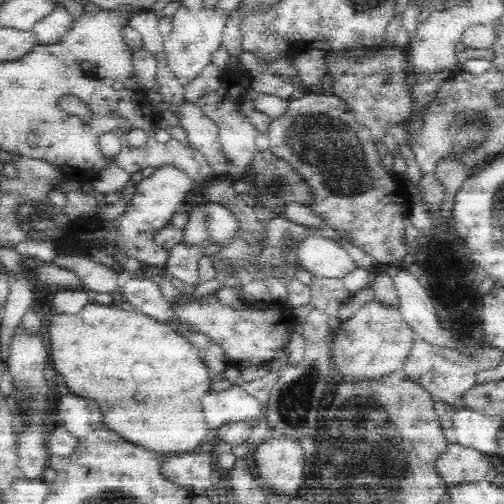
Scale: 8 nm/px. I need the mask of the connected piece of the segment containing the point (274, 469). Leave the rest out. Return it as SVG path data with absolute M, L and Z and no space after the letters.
M280 435L272 436L269 440L260 443L254 447L254 460L256 463L256 472L264 490L273 494L296 494L298 488L302 486L304 478L304 461L306 456L300 441L292 437Z

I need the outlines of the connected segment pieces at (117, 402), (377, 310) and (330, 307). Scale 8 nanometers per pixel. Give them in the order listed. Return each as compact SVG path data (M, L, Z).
M89 302L78 314L52 313L45 324L50 364L64 376L70 392L98 402L104 424L126 441L157 453L192 453L208 438L210 429L202 414L203 406L200 406L202 396L211 391L209 370L202 362L200 349L194 347L192 352L192 343L176 334L170 326L138 312L120 309L115 303Z
M375 298L364 304L349 319L341 321L333 330L332 359L343 382L356 380L378 380L390 373L402 373L416 336L399 309L377 301Z
M312 277L310 306L322 311L327 318L337 317L338 307L349 297L339 278Z

